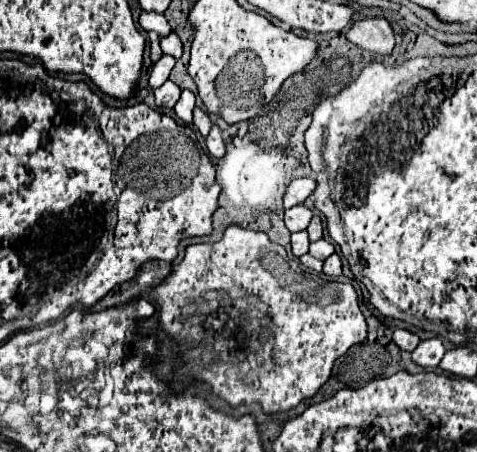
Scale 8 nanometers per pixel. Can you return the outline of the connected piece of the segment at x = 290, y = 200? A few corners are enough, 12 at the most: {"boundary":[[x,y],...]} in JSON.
{"boundary":[[294,179],[284,193],[284,207],[304,203],[316,179]]}

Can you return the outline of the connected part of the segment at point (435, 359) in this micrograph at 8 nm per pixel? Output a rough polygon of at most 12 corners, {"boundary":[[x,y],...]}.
{"boundary":[[426,339],[412,351],[420,367],[436,367],[444,355],[440,339]]}

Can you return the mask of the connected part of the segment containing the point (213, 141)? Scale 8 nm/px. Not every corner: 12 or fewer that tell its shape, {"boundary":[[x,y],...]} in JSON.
{"boundary":[[218,125],[206,137],[212,157],[222,157],[226,145]]}

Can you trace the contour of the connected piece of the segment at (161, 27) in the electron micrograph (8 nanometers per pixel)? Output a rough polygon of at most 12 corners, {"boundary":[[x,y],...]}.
{"boundary":[[140,13],[140,27],[156,31],[160,37],[172,33],[166,17],[160,13]]}

